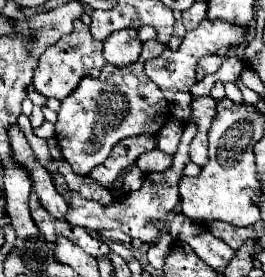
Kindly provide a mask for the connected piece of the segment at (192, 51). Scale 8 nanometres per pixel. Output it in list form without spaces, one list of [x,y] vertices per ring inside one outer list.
[[[204,19],[204,23],[200,23],[198,29],[194,31],[186,31],[178,51],[170,51],[166,49],[160,57],[152,59],[146,63],[146,75],[158,83],[160,91],[164,93],[164,97],[168,99],[168,107],[170,107],[170,113],[184,113],[180,119],[186,121],[188,115],[190,115],[190,101],[192,101],[192,95],[190,95],[190,85],[196,83],[196,75],[194,75],[194,69],[196,69],[196,61],[204,55],[212,55],[216,49],[220,47],[240,47],[246,43],[246,31],[238,25],[232,25],[228,21],[222,21],[222,19],[216,19],[216,21],[210,21],[210,19]]]

